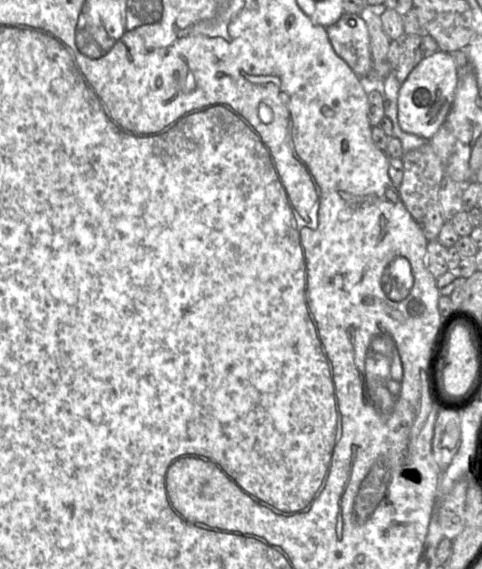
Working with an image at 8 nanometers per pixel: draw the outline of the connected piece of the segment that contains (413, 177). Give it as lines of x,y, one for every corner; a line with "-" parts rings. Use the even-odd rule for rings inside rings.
430,142
406,152
402,156
404,173
401,185
398,188
400,198
421,228
428,241
435,240
446,222
440,205
439,190
445,175
442,162
435,153

